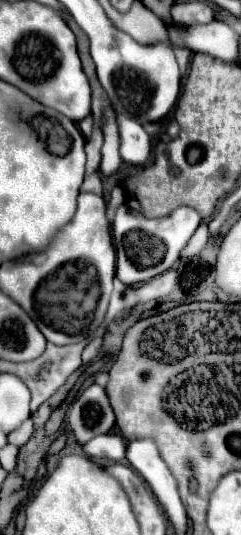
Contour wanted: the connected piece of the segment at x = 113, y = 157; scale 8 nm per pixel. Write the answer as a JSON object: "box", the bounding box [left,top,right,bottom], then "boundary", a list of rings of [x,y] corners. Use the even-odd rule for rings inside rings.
{"box":[101,108,121,174],"boundary":[[[107,108],[105,112],[105,124],[103,124],[103,134],[105,134],[105,144],[101,148],[101,172],[103,174],[113,174],[121,166],[121,156],[117,152],[117,124],[113,124],[113,108]]]}

